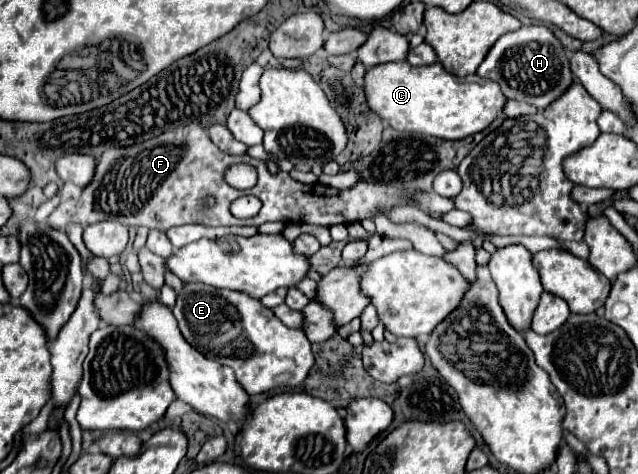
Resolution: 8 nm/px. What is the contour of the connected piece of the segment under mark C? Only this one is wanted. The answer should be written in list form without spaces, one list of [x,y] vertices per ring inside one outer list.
[[[409,62],[373,66],[365,74],[365,94],[369,108],[387,120],[393,130],[407,130],[443,140],[463,140],[485,130],[503,114],[507,102],[497,82],[477,74],[457,78],[449,74],[441,62],[427,66],[411,66]]]

